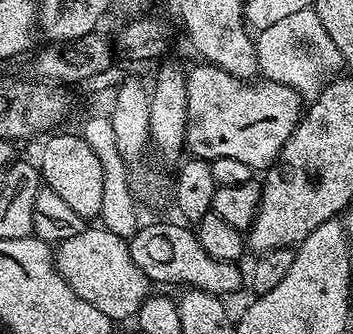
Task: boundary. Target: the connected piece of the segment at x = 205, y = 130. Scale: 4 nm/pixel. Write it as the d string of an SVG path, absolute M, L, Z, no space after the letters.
M199 64L186 73L187 152L210 162L223 157L239 159L253 171L266 168L272 160L275 162L302 120L300 93L265 79L245 83L217 65Z

